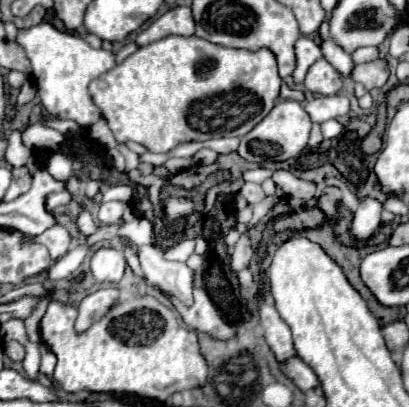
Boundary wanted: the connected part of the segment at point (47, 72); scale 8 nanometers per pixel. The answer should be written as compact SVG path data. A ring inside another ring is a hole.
M38 23L30 29L20 29L16 39L32 61L32 81L38 89L44 109L58 119L72 119L82 127L94 125L102 113L88 93L90 81L116 65L116 55L106 49L90 47L80 35L54 29L50 23Z

